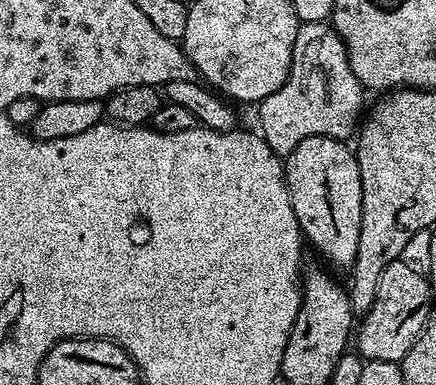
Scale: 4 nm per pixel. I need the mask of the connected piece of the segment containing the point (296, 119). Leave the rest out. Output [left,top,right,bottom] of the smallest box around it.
[257,22,363,157]

